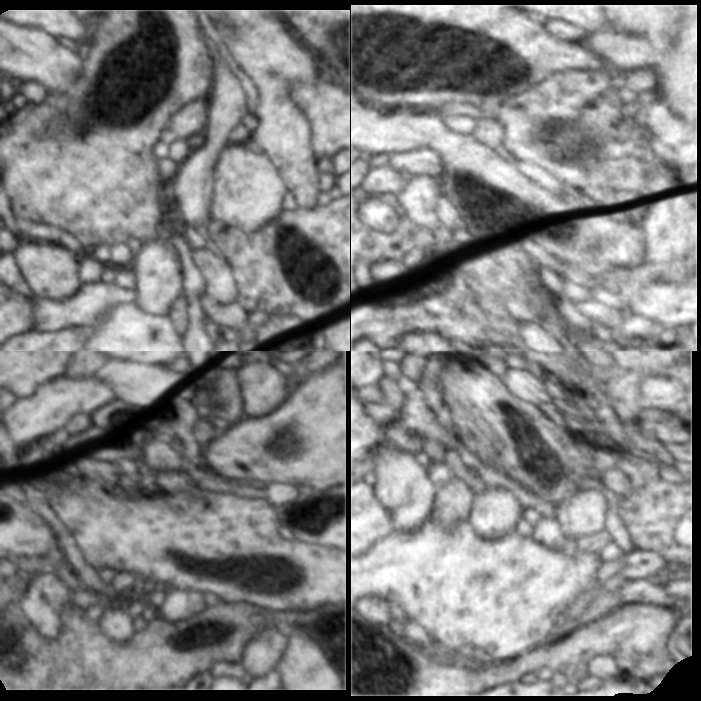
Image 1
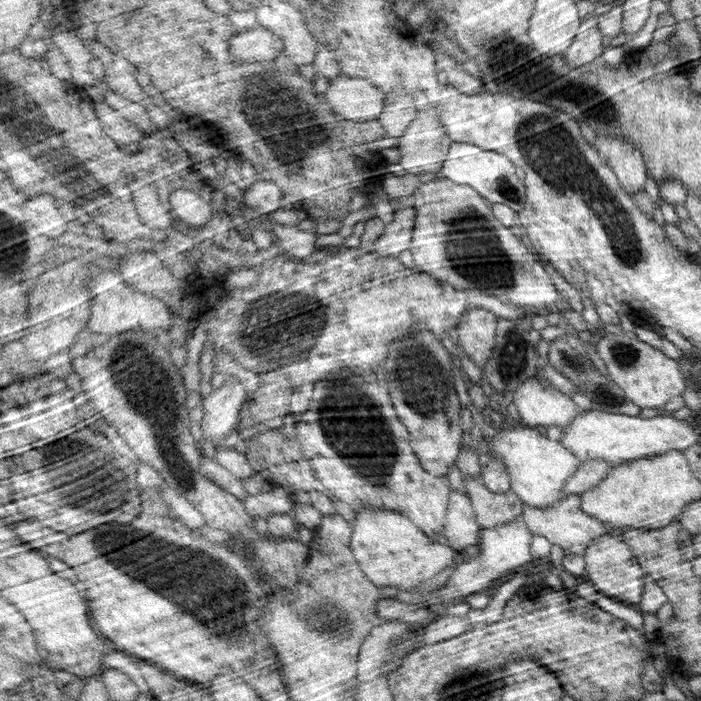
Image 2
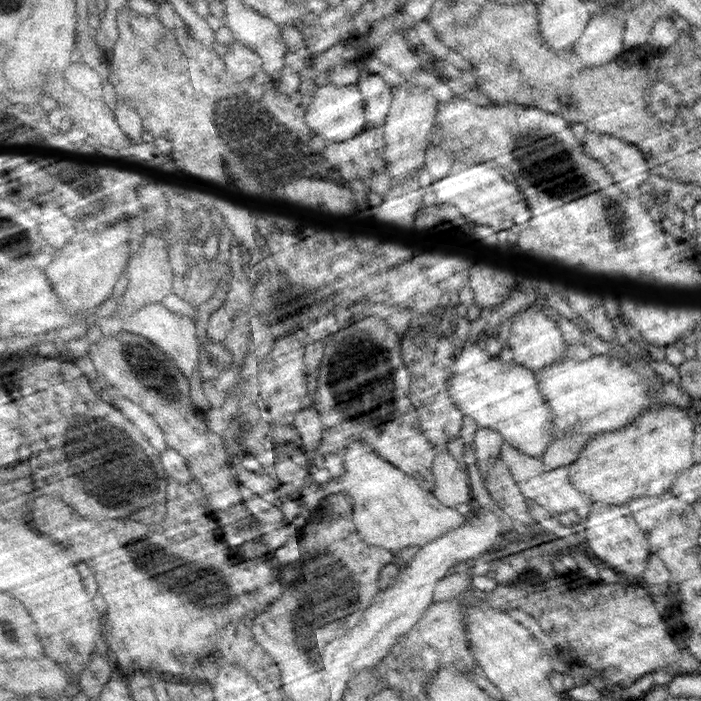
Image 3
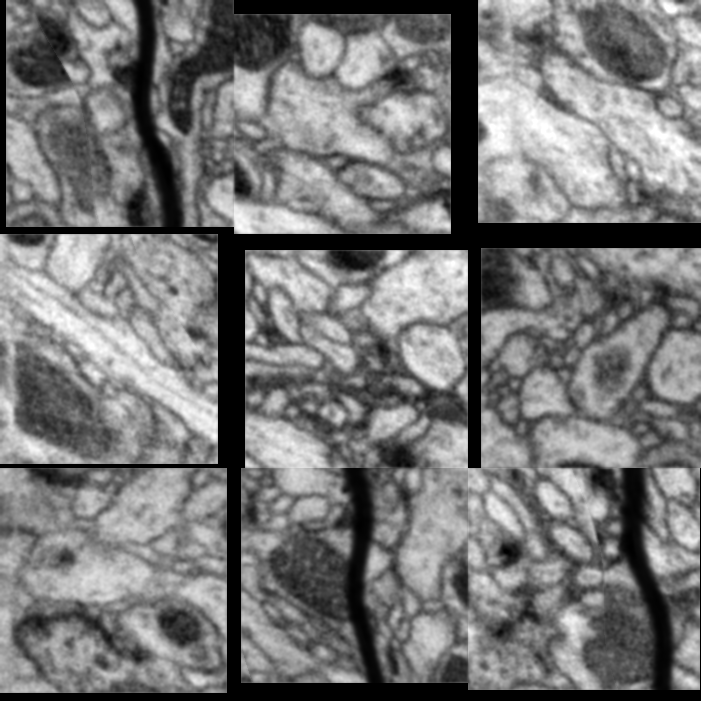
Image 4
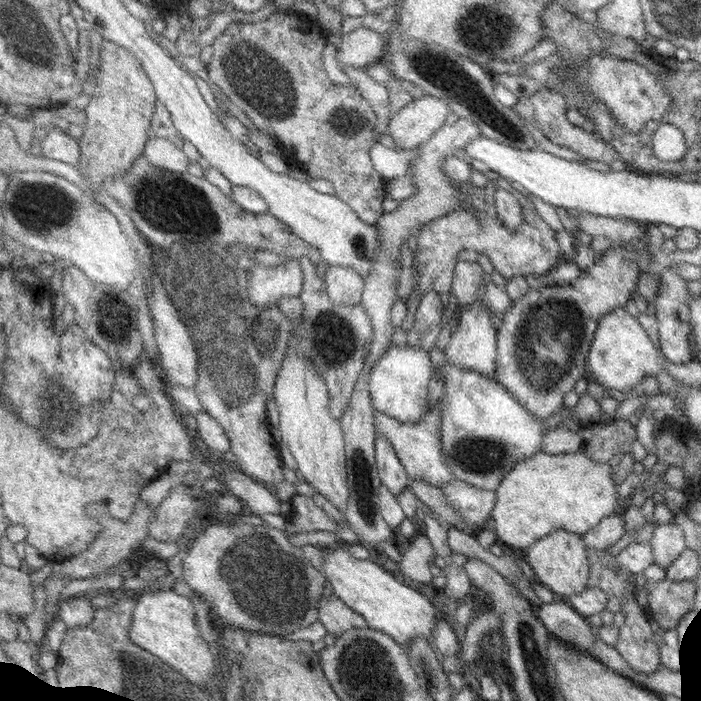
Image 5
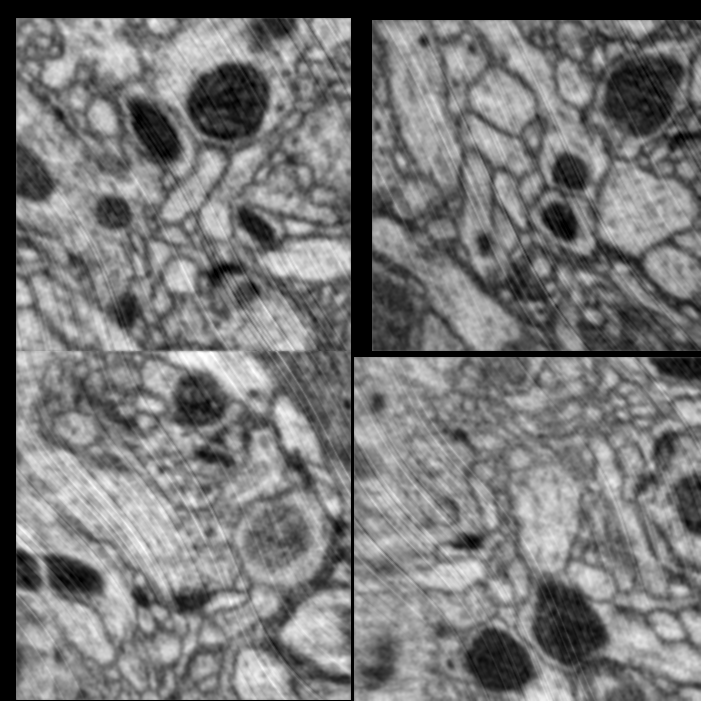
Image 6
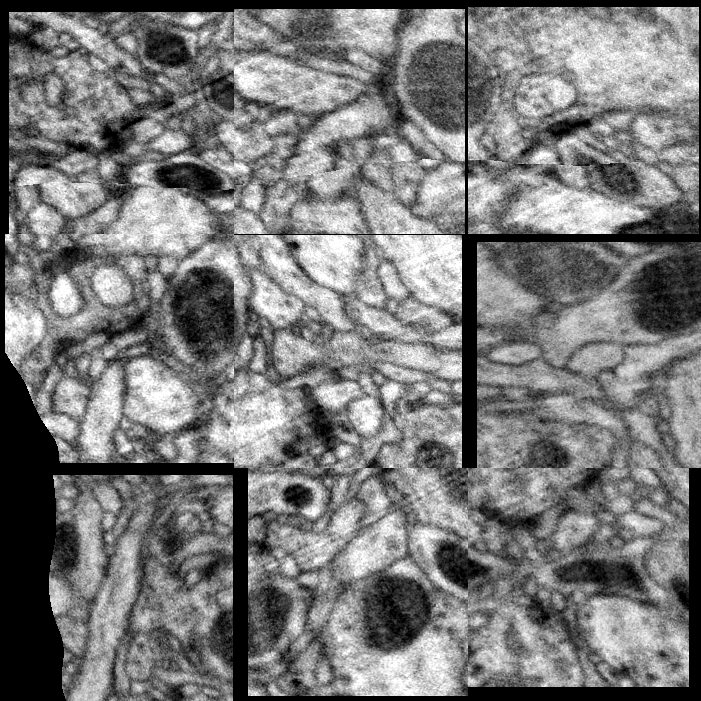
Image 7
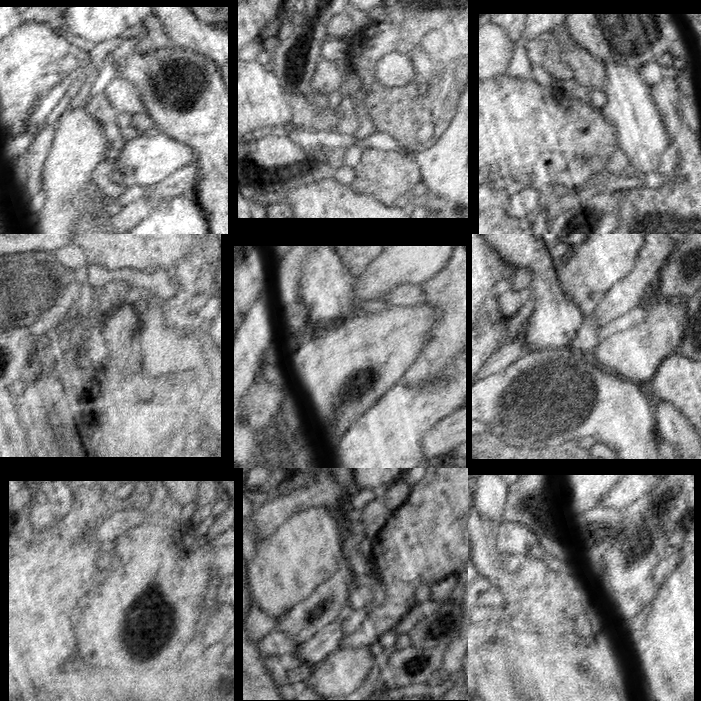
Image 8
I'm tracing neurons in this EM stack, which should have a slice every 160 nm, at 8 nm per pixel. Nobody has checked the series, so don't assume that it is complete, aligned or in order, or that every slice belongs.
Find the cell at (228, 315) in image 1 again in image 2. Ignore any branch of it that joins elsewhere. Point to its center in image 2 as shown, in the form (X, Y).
(495, 510)

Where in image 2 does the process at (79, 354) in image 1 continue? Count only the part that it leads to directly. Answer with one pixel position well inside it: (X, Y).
(589, 476)

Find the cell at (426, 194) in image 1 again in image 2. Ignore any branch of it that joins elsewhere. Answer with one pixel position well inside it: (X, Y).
(222, 408)

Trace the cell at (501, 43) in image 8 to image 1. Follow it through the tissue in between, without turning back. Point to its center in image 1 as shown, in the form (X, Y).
(306, 675)

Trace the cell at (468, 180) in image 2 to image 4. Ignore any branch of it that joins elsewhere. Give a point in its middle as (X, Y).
(273, 224)

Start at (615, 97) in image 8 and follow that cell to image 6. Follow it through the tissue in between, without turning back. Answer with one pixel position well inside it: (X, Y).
(187, 198)

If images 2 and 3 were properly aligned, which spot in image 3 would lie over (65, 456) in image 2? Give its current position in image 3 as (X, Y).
(87, 436)

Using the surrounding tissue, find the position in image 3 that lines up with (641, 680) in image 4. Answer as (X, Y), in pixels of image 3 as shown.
(337, 635)

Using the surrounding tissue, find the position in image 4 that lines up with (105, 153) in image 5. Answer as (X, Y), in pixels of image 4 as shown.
(155, 499)

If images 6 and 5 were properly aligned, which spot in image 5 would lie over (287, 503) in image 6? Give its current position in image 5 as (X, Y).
(178, 443)

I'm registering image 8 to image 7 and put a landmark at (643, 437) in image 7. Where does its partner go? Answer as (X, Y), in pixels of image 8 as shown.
(405, 185)

